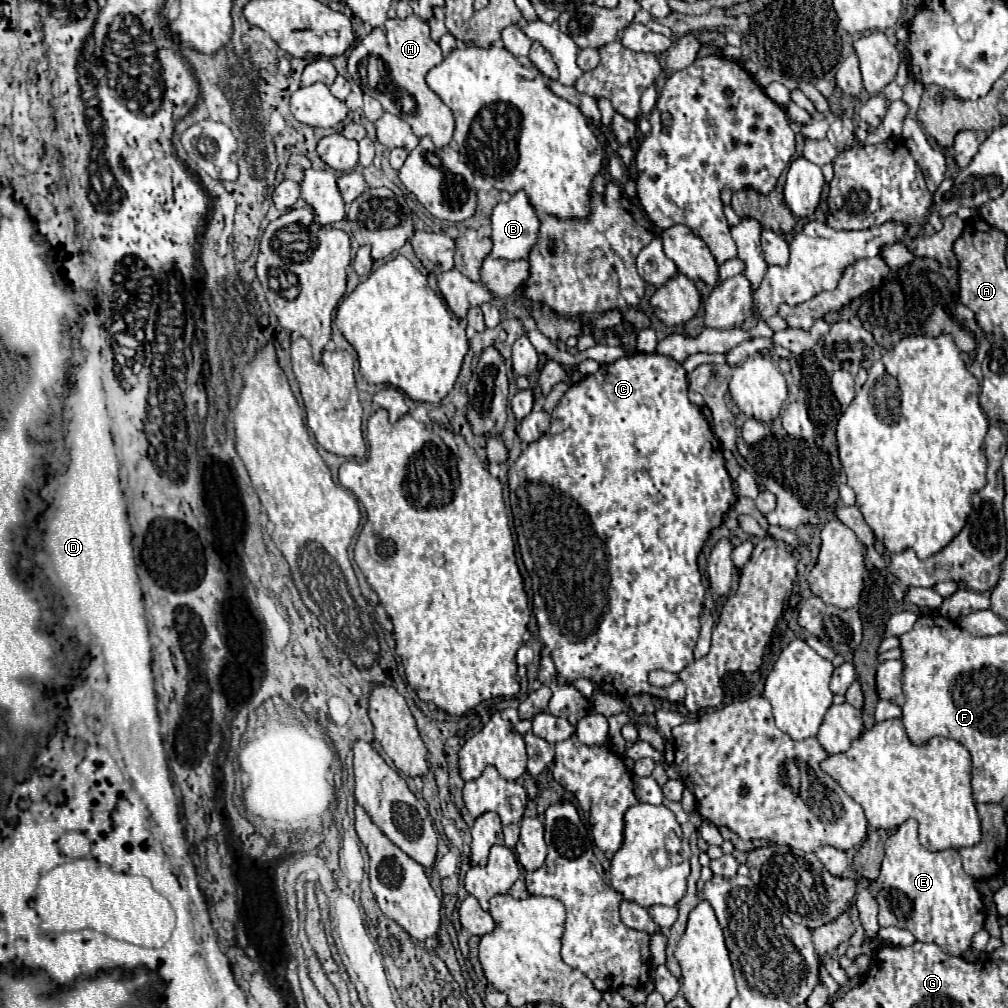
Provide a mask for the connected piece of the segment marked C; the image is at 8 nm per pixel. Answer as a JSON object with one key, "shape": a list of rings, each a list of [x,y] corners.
{"shape":[[[632,353],[612,365],[600,367],[600,371],[594,375],[586,375],[580,383],[572,385],[558,401],[556,409],[552,411],[552,425],[548,433],[544,433],[544,437],[540,437],[538,441],[528,443],[518,461],[510,467],[508,487],[520,553],[526,571],[532,577],[532,607],[540,629],[540,641],[550,649],[550,655],[558,669],[558,679],[574,681],[578,677],[588,677],[598,687],[604,687],[604,693],[612,693],[618,697],[624,697],[624,693],[650,693],[670,703],[682,703],[686,689],[680,679],[668,687],[654,687],[648,681],[648,673],[654,669],[680,673],[694,661],[692,651],[698,641],[700,611],[706,591],[701,574],[698,573],[696,559],[710,531],[722,523],[726,511],[732,505],[732,499],[736,499],[732,491],[732,479],[724,467],[722,445],[712,433],[700,407],[688,399],[688,381],[684,367],[670,357],[660,357],[658,353]]]}

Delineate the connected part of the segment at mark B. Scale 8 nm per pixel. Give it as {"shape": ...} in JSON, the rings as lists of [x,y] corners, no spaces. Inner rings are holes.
{"shape":[[[518,191],[512,195],[510,201],[500,201],[492,211],[492,257],[518,261],[528,259],[528,253],[532,251],[532,245],[536,245],[536,237],[540,233],[540,217],[536,209],[530,205],[528,195],[524,191]]]}

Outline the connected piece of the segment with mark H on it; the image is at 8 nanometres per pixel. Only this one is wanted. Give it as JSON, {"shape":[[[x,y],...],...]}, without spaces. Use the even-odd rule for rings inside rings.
{"shape":[[[410,15],[406,19],[388,19],[386,21],[386,31],[374,29],[370,35],[366,35],[350,53],[348,57],[348,73],[350,77],[364,89],[364,93],[376,97],[384,111],[394,113],[402,121],[406,121],[416,137],[426,137],[430,135],[434,139],[434,145],[438,149],[446,147],[452,143],[454,135],[454,115],[452,111],[442,103],[442,99],[428,89],[424,77],[426,73],[442,63],[442,51],[438,43],[430,39],[428,23],[424,19],[418,19],[416,15]],[[368,57],[380,57],[386,65],[386,79],[370,85],[368,79],[362,79],[360,73],[360,63]]]}

